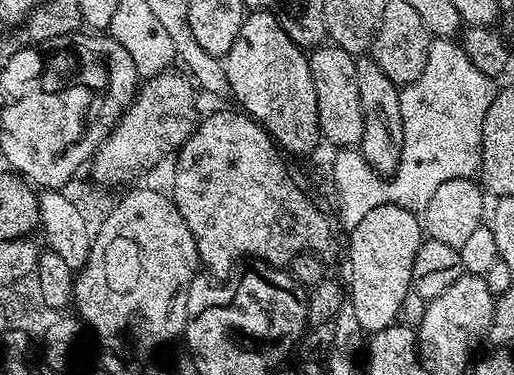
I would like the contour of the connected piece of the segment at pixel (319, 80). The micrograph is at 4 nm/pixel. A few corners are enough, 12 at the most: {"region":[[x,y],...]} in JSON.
{"region":[[326,43],[308,60],[322,137],[358,147],[355,54]]}

